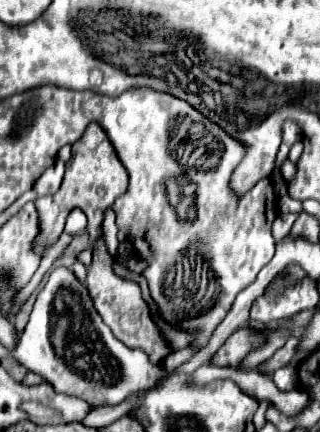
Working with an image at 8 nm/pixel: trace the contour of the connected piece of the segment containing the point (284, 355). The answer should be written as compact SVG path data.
M290 337L284 346L275 352L274 356L272 356L270 360L267 360L266 362L259 365L259 368L270 372L270 374L262 374L262 376L272 376L275 369L287 365L293 358L299 343L299 338Z

